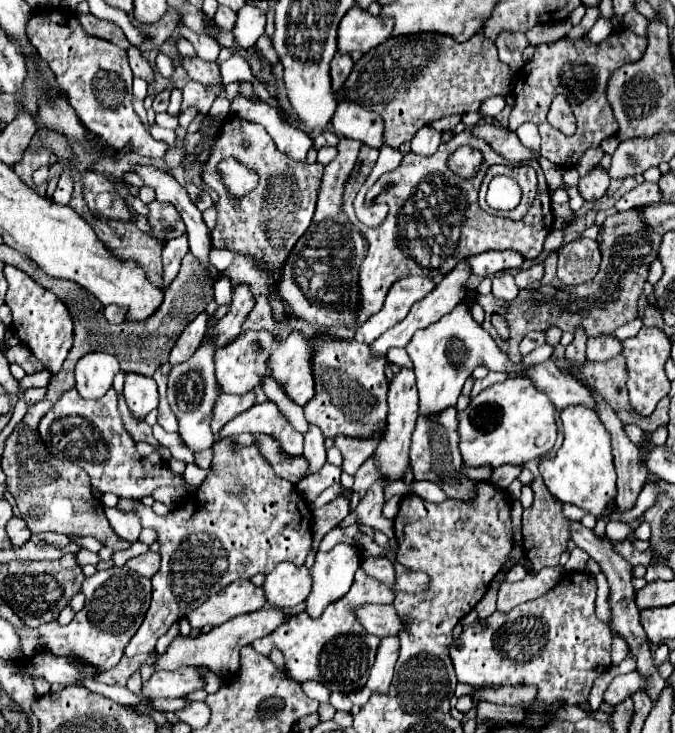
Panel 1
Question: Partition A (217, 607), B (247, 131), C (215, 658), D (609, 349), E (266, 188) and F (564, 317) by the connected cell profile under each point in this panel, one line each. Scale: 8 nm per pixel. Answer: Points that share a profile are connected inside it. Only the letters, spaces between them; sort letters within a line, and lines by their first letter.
A
B E
C
D
F

